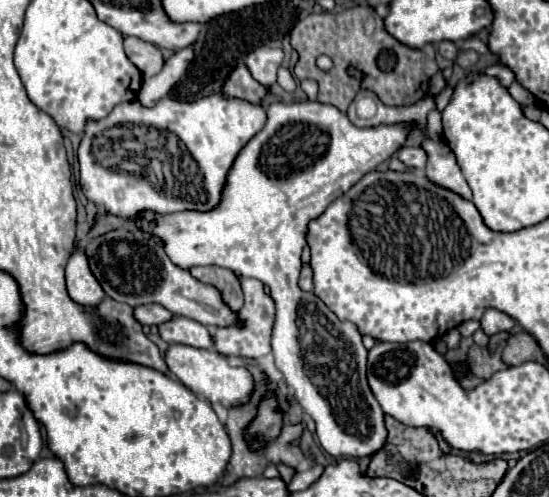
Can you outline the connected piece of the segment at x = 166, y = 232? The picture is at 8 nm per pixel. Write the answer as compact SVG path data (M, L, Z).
M309 100L291 104L275 102L267 108L267 122L263 130L257 132L257 136L253 136L253 140L249 140L249 144L245 144L245 148L241 148L237 154L237 160L233 162L221 192L221 204L217 204L213 212L189 210L173 212L169 216L153 216L153 212L141 212L141 216L131 218L131 222L137 224L145 238L161 238L167 256L179 268L191 270L193 266L221 266L233 270L243 278L257 278L269 286L277 306L271 340L275 366L293 388L295 398L301 402L303 410L315 420L321 448L335 458L371 456L383 446L387 430L383 424L383 410L367 386L367 348L361 342L357 326L351 322L341 322L313 292L301 292L297 286L301 252L307 244L307 222L317 218L335 198L345 194L367 172L389 160L405 144L413 128L417 128L415 122L359 128L347 118L347 114L329 104Z

